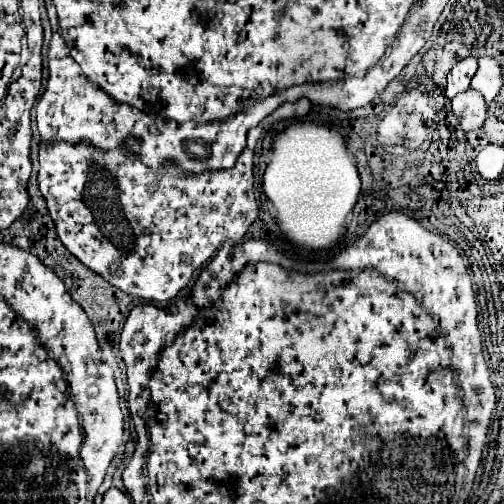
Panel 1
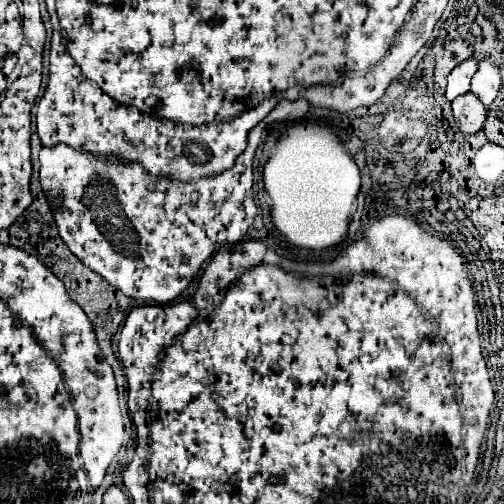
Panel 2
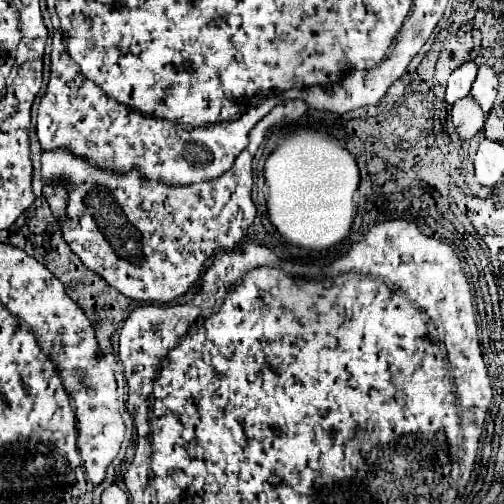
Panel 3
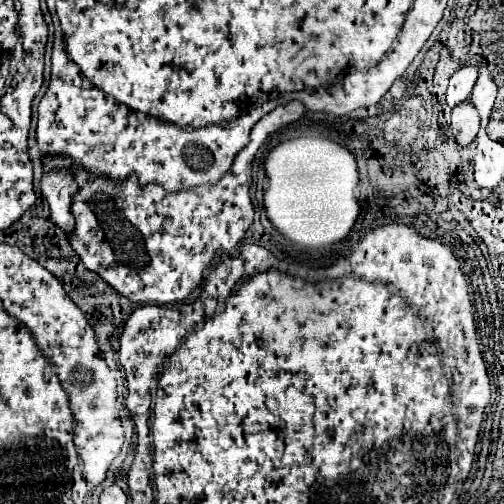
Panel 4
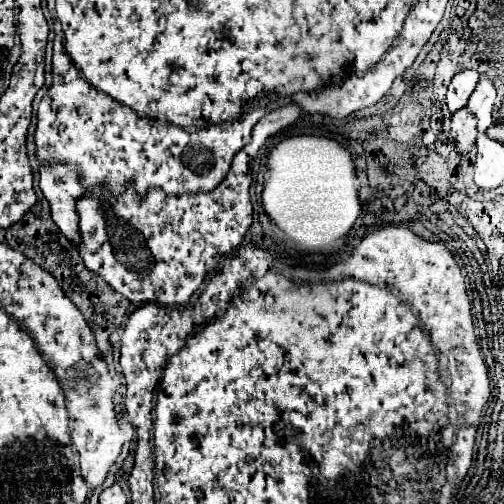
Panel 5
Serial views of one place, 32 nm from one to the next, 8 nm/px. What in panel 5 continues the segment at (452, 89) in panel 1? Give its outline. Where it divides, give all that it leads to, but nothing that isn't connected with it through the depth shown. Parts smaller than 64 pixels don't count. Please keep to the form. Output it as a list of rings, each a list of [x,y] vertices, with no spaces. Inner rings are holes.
[[[462,70],[452,78],[448,86],[448,94],[446,94],[446,104],[450,112],[456,112],[456,108],[464,108],[468,104],[468,98],[472,90],[476,88],[478,78],[480,74],[476,70]]]

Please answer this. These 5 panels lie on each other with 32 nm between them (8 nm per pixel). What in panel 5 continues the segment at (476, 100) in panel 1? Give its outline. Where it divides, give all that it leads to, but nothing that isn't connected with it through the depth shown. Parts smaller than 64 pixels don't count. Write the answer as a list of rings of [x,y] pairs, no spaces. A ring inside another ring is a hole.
[[[458,110],[452,114],[452,140],[454,140],[454,146],[456,146],[456,152],[458,154],[468,154],[470,148],[476,144],[476,136],[478,136],[478,130],[476,130],[476,118],[466,110]]]

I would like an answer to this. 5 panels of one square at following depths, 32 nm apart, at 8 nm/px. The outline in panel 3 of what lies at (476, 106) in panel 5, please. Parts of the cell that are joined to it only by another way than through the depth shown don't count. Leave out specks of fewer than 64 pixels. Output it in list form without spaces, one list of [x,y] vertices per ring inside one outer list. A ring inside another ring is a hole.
[[[480,66],[470,94],[480,104],[484,116],[488,116],[490,110],[492,110],[492,102],[496,98],[496,90],[498,90],[498,80],[496,80],[494,70],[490,66]]]

